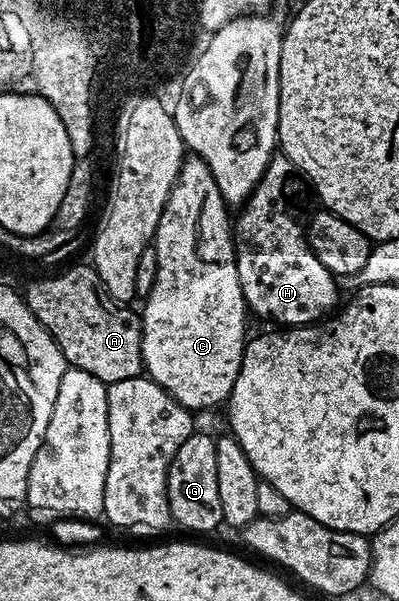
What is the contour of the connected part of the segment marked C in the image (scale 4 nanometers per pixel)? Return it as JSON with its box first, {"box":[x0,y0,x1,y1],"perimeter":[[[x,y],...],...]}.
{"box":[141,155,249,411],"perimeter":[[[194,155],[188,156],[184,160],[179,178],[175,181],[173,191],[169,195],[169,199],[163,208],[161,219],[157,223],[157,231],[153,248],[157,255],[157,279],[153,283],[153,287],[149,291],[149,295],[142,302],[141,308],[142,329],[141,335],[141,355],[143,356],[143,368],[146,376],[156,381],[161,388],[169,395],[173,395],[173,399],[177,403],[181,403],[186,409],[198,411],[198,409],[211,409],[214,405],[222,406],[224,402],[230,398],[233,391],[233,383],[237,379],[237,371],[241,367],[241,359],[243,358],[243,346],[245,344],[245,336],[243,332],[247,329],[247,317],[249,318],[249,310],[247,304],[243,302],[243,292],[241,291],[241,279],[237,271],[237,263],[235,262],[236,238],[233,236],[233,221],[227,218],[229,206],[223,200],[221,191],[217,187],[217,179],[213,179],[213,171],[209,171],[209,167],[202,159]]]}

